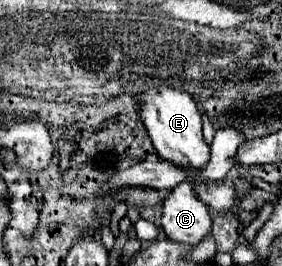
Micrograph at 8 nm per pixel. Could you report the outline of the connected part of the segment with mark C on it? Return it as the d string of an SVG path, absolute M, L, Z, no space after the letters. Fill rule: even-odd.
M183 181L169 191L167 199L163 201L161 227L167 239L175 243L187 243L191 247L211 235L209 209L195 199L191 183Z

